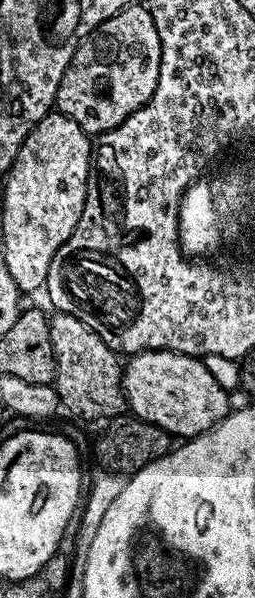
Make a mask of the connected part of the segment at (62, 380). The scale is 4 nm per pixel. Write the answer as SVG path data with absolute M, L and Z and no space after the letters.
M55 311L49 317L50 337L54 351L54 382L53 387L58 392L58 402L63 409L67 408L74 416L83 416L86 420L113 421L127 411L126 391L122 388L123 365L119 353L109 344L104 343L80 318L72 318L70 312Z

